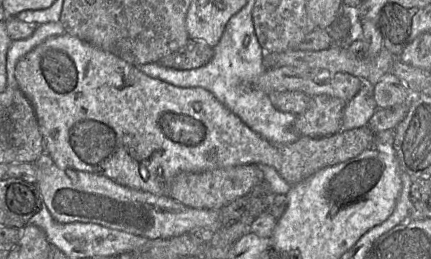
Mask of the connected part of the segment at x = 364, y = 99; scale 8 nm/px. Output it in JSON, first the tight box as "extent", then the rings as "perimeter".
{"extent":[342,82,377,130],"perimeter":[[[363,82],[359,92],[346,104],[342,129],[351,130],[367,126],[377,108],[373,98],[373,86]]]}

